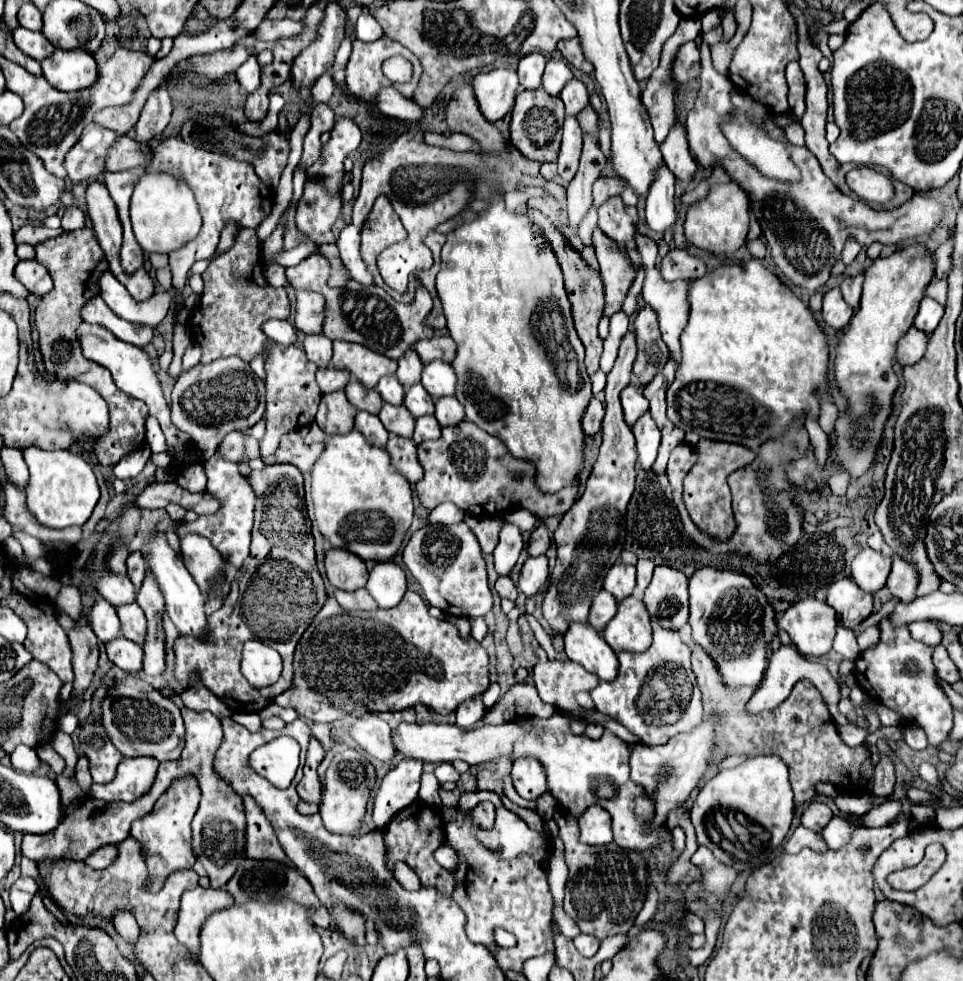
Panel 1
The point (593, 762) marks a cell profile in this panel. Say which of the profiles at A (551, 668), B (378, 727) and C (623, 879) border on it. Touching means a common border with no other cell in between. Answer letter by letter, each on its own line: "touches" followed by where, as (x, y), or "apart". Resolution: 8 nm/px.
A: touches (562, 712)
B: touches (390, 742)
C: touches (627, 847)

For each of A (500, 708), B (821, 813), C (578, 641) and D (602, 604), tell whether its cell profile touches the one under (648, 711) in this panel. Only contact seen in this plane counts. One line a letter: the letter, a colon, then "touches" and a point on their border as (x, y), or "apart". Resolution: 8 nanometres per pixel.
A: apart
B: apart
C: touches (617, 671)
D: apart

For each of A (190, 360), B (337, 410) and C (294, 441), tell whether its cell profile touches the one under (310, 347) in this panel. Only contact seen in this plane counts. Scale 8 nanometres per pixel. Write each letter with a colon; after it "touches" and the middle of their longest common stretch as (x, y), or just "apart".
A: apart
B: apart
C: apart

